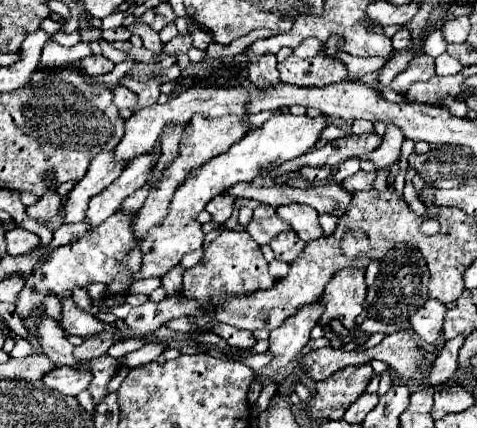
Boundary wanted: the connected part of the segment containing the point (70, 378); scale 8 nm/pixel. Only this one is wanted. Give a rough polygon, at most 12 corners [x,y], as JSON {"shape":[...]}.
{"shape":[[60,366],[42,380],[50,390],[78,396],[92,374]]}

